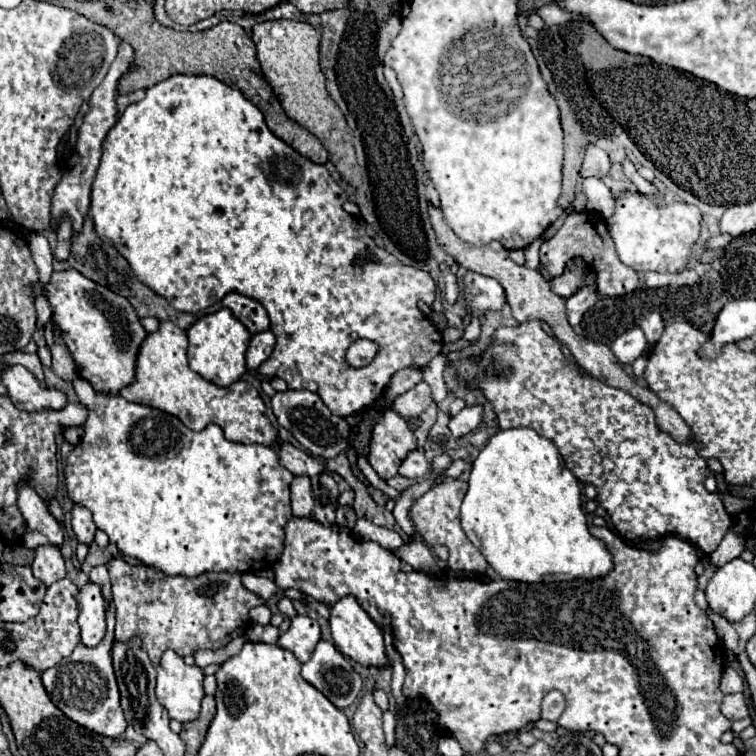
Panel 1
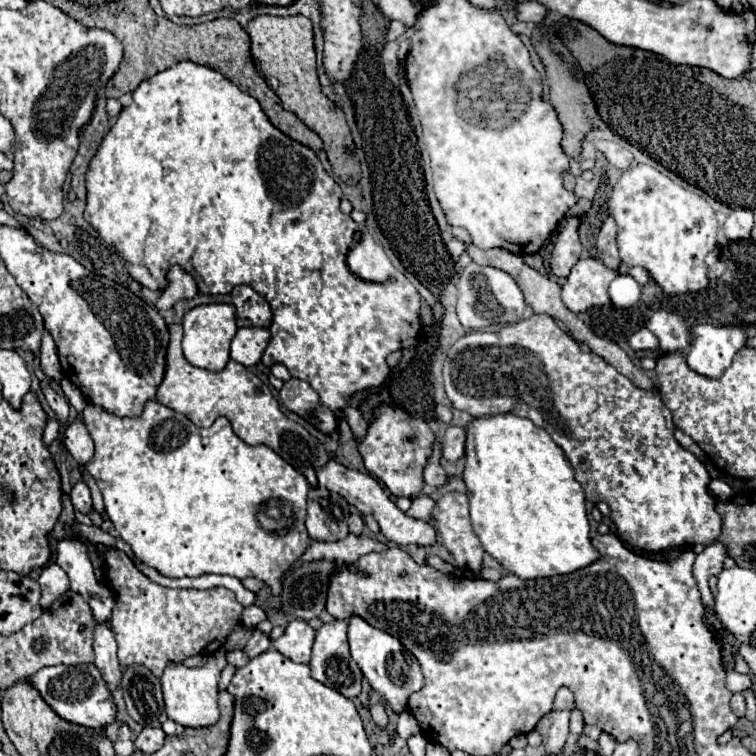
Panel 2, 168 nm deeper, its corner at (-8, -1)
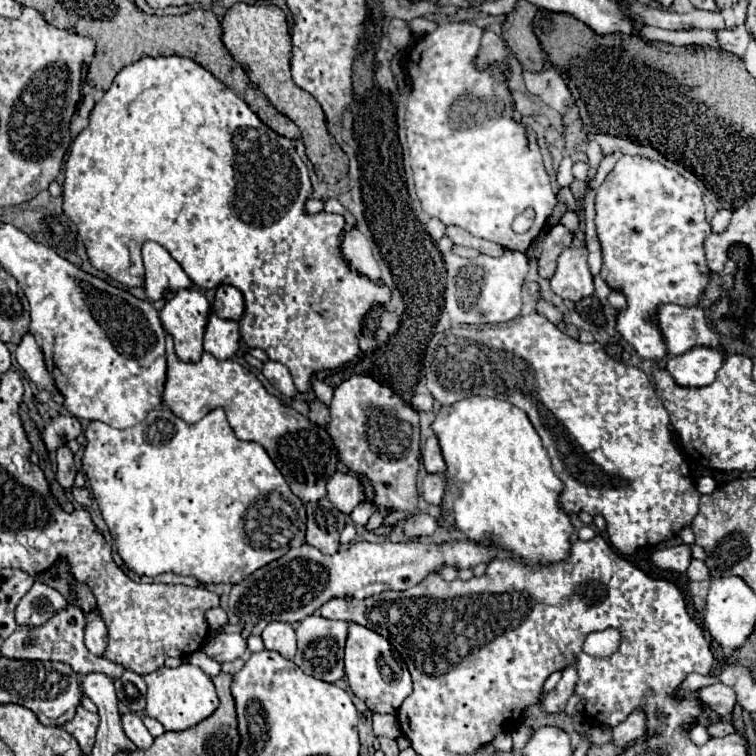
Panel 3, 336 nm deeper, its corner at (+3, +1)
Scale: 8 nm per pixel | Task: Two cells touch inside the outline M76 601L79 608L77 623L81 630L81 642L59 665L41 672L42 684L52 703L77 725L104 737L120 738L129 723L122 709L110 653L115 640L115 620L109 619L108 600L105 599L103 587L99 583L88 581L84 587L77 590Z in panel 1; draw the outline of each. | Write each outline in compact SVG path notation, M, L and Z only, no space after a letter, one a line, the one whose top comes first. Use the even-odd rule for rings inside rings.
M88 581L77 590L79 614L78 626L81 630L81 643L95 647L105 637L109 616L108 600L103 595L103 587L99 583Z
M114 618L108 619L107 631L104 639L95 645L95 647L88 647L79 643L75 647L72 654L68 657L64 657L63 661L60 661L59 665L54 665L41 672L41 679L48 696L52 703L66 715L75 721L77 725L81 725L85 729L94 731L109 738L120 738L121 735L126 731L128 722L124 716L124 710L122 709L120 692L118 690L118 684L116 676L114 674L114 668L112 664L111 647L115 640L115 620Z

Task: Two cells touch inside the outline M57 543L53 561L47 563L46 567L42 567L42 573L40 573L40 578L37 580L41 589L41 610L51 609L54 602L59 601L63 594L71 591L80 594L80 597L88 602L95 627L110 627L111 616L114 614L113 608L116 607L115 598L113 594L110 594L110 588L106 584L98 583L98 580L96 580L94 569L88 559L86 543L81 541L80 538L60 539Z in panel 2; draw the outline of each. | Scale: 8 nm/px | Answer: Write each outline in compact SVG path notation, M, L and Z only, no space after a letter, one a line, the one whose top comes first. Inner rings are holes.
M80 538L60 539L57 543L53 561L67 574L69 591L80 594L88 602L95 627L110 627L115 598L106 584L96 580L86 543Z
M54 561L42 567L38 582L41 589L40 606L42 611L51 609L54 602L59 601L63 594L69 592L69 579L64 570L56 565Z

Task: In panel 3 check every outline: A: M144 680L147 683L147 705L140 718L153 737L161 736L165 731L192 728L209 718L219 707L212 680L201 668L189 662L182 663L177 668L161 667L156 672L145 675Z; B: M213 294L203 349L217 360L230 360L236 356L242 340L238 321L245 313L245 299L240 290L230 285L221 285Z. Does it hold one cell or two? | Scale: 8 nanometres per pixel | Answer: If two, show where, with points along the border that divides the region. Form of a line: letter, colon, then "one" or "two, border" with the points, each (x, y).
A: two, border (144, 715), (150, 715), (156, 719), (165, 730)
B: two, border (212, 313), (222, 318), (237, 321)

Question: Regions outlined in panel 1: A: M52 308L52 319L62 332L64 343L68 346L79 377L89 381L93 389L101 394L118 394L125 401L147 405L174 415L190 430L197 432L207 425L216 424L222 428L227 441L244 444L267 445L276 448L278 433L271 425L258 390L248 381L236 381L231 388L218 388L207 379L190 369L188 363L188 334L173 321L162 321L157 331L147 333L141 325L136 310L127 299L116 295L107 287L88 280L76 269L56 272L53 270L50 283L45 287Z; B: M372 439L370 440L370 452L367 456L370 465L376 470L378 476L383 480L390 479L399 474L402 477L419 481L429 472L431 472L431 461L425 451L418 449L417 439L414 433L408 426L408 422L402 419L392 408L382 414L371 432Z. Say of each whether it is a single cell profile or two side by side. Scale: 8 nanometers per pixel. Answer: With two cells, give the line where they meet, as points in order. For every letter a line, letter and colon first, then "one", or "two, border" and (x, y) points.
A: two, border (147, 333), (137, 350), (133, 381), (124, 386), (118, 393)
B: two, border (417, 449), (414, 448), (399, 463), (398, 473)

